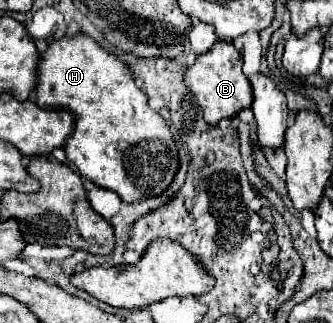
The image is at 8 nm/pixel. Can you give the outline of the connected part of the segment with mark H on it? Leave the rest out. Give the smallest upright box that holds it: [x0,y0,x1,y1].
[36,32,178,202]

